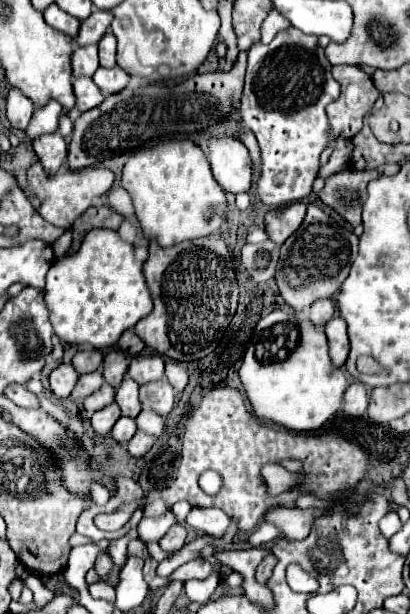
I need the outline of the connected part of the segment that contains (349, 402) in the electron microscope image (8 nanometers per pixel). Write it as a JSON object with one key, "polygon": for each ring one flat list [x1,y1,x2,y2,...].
{"polygon":[[355,381,349,385,349,389,345,391,345,405,343,405,343,411,351,417,361,417,369,407,369,389]]}

